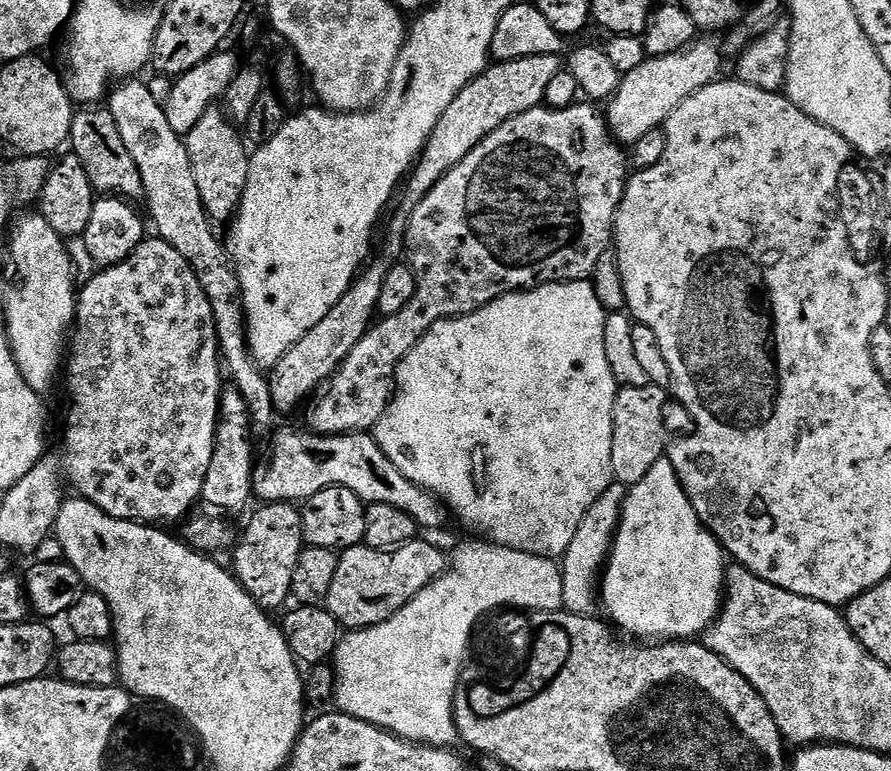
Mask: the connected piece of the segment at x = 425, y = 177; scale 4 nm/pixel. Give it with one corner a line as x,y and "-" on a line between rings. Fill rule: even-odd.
559,55
520,57
514,61
499,61
485,68
479,76
475,76
460,91
458,98
454,98
454,102
450,102
446,114
442,114
442,118
438,118
438,126
434,126
430,138
424,144
424,149
421,150
418,159
412,165
406,176
406,183
402,188
402,192
404,190
405,212
398,213
389,222
388,237
384,240
384,256
388,261
376,260
372,265
369,263
367,265
367,268
369,267
368,272
366,268
366,270
361,271
357,275
356,279
353,280
350,287
346,290
346,294
342,294
340,301
332,307
330,314
326,314
326,318
322,318
322,322
318,322
318,326
314,326
314,330
307,332
267,373
270,394
274,398
274,406
276,407
277,413
284,414
284,412
292,412
296,407
299,409
302,402
307,401
317,389
327,385
328,380
338,370
338,366
350,354
350,350
354,350
354,346
358,346
361,338
368,333
368,329
372,327
374,317
378,312
378,298
382,295
382,282
386,282
386,274
390,267
389,262
395,261
399,257
396,255
401,255
404,252
404,235
408,229
408,217
418,206
418,202
422,202
422,198
426,198
426,194
430,194
430,190
434,190
436,183
453,166
458,162
462,162
462,158
466,158
466,154
474,146
478,146
478,142
482,142
494,130
498,130
498,126
502,126
502,122
506,122
510,118
514,118
531,108
541,107
545,103
544,95
549,87
549,83
561,72
562,60

